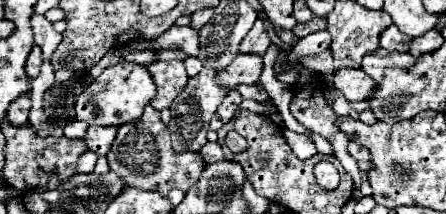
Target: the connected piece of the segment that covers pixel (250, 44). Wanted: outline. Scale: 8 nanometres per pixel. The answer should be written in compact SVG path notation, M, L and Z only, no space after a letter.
M258 19L254 23L254 27L248 31L248 35L242 39L242 45L240 45L240 53L254 53L254 55L260 55L264 57L264 53L268 51L270 47L270 37L268 37L268 31L266 27L262 25L262 21Z

